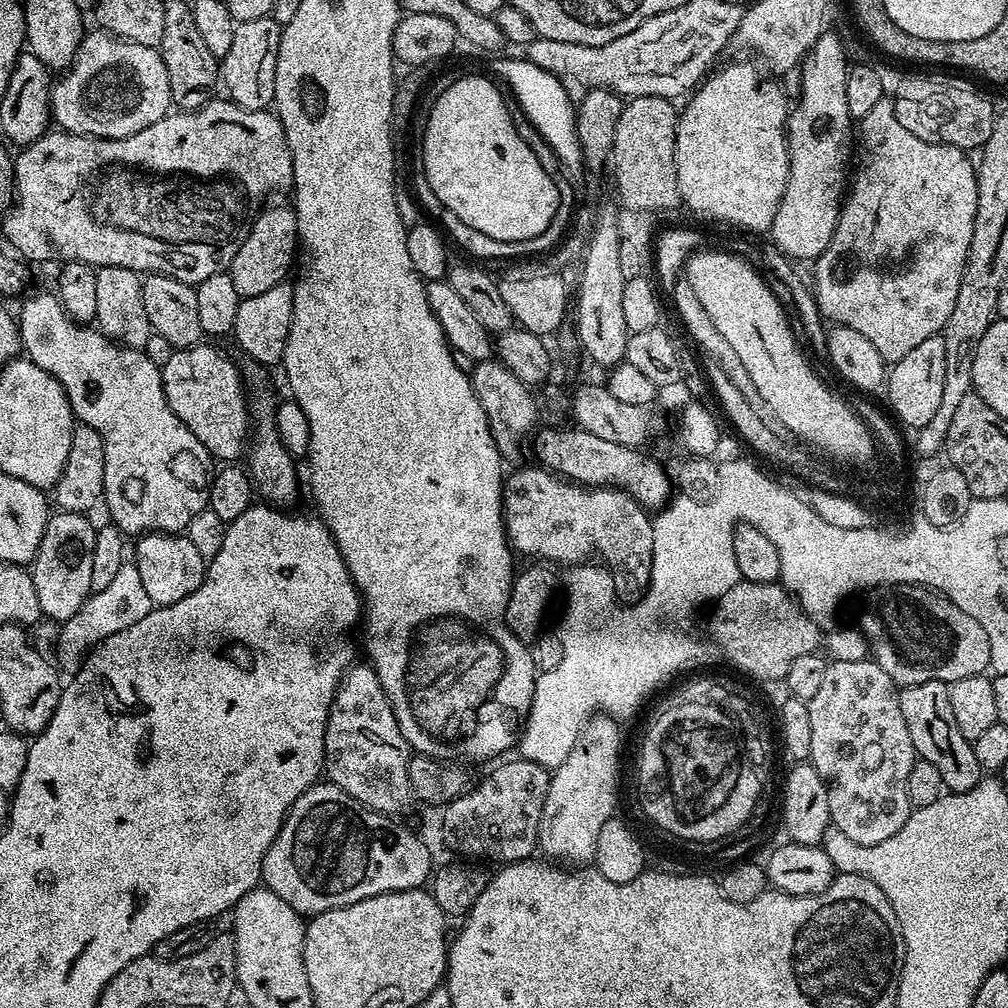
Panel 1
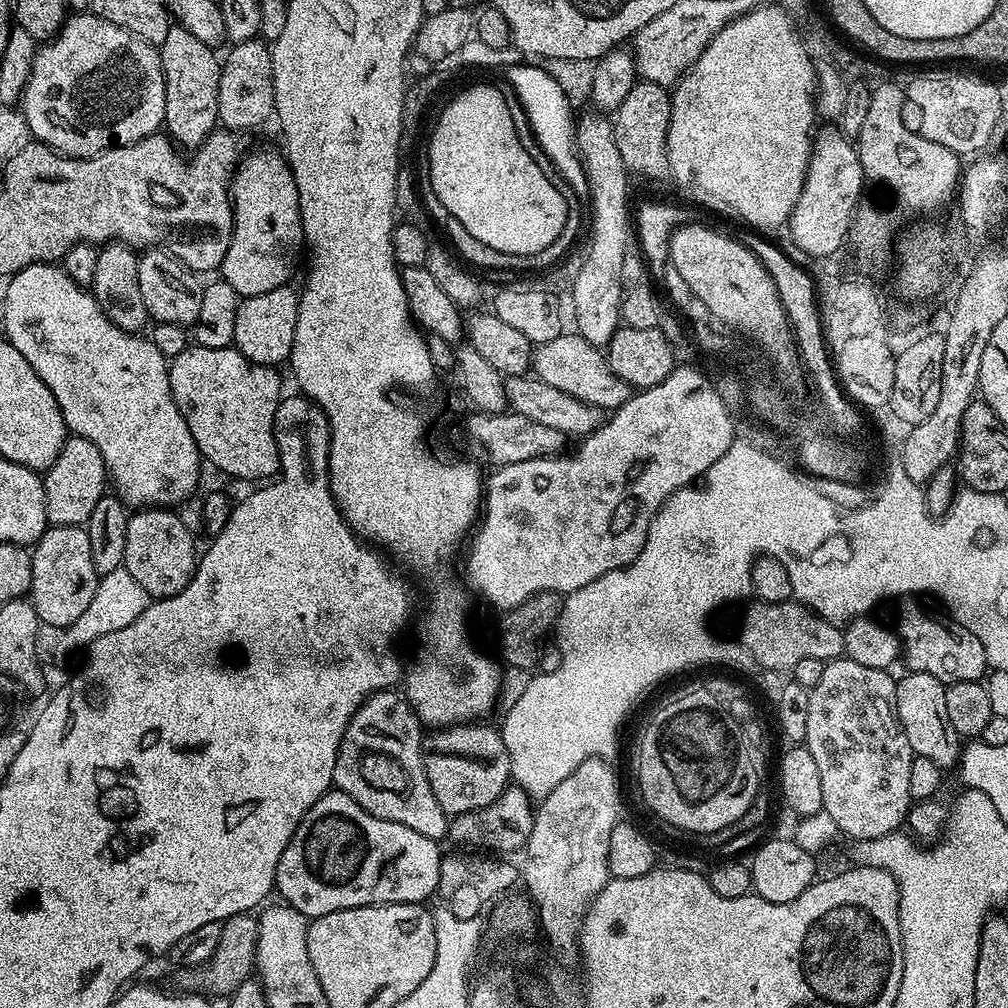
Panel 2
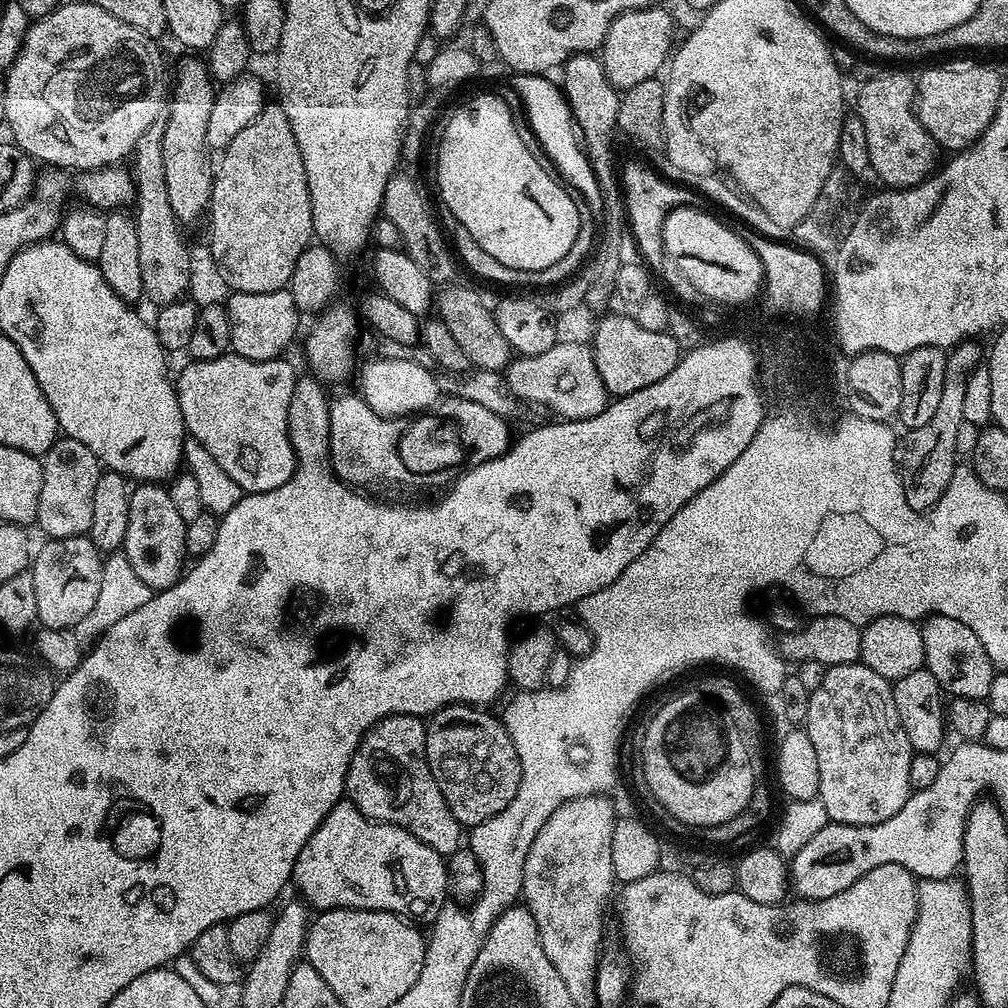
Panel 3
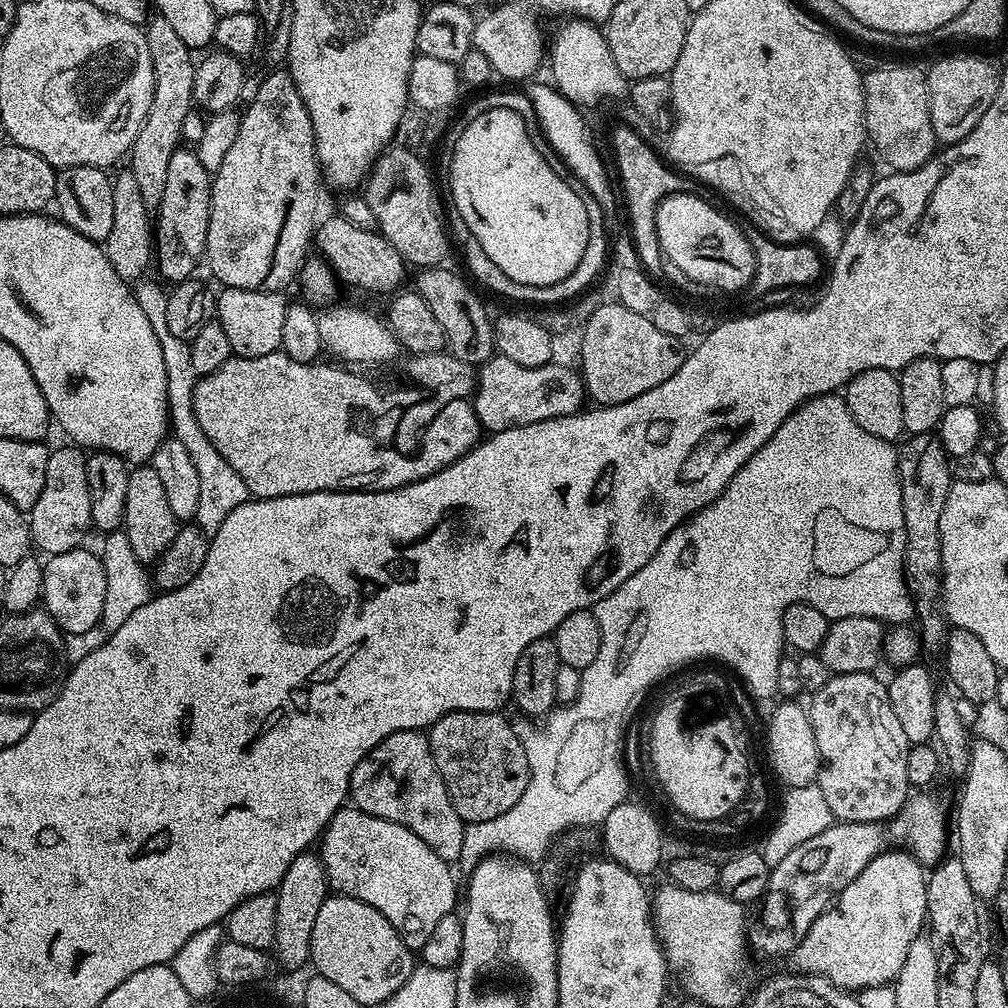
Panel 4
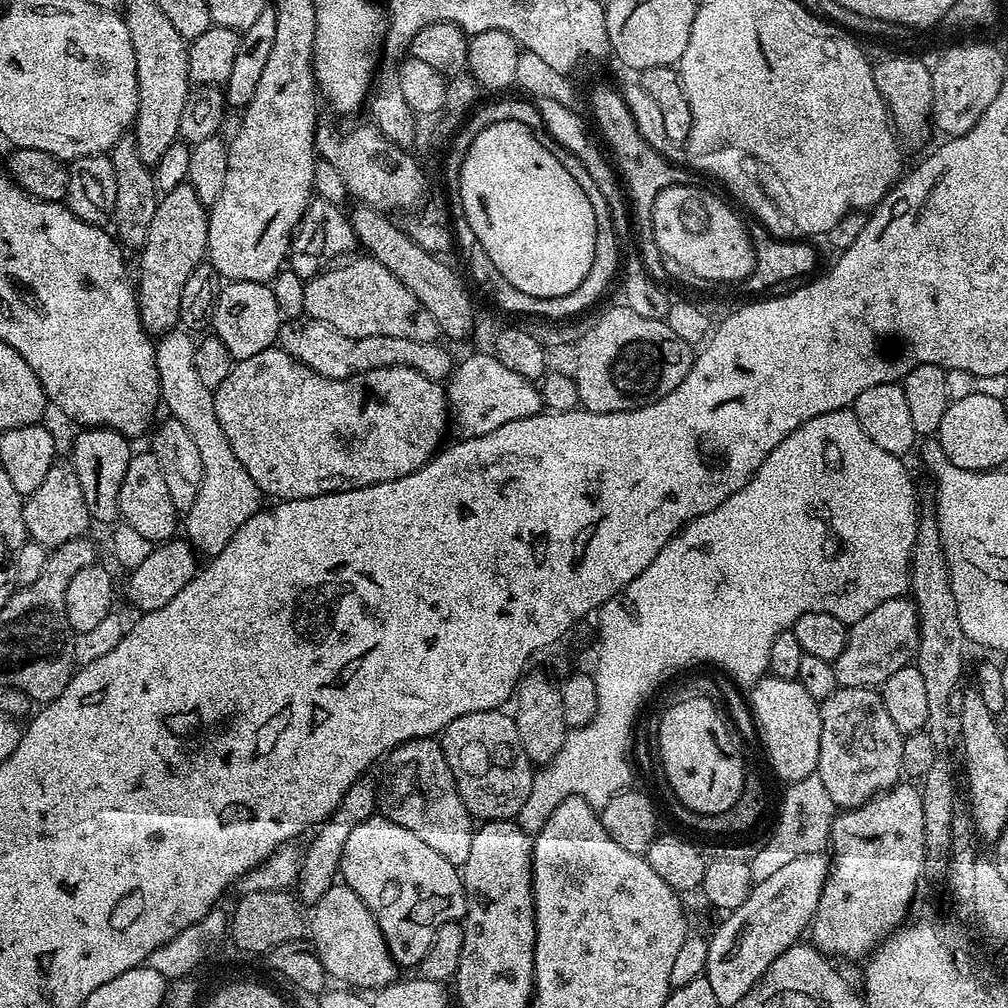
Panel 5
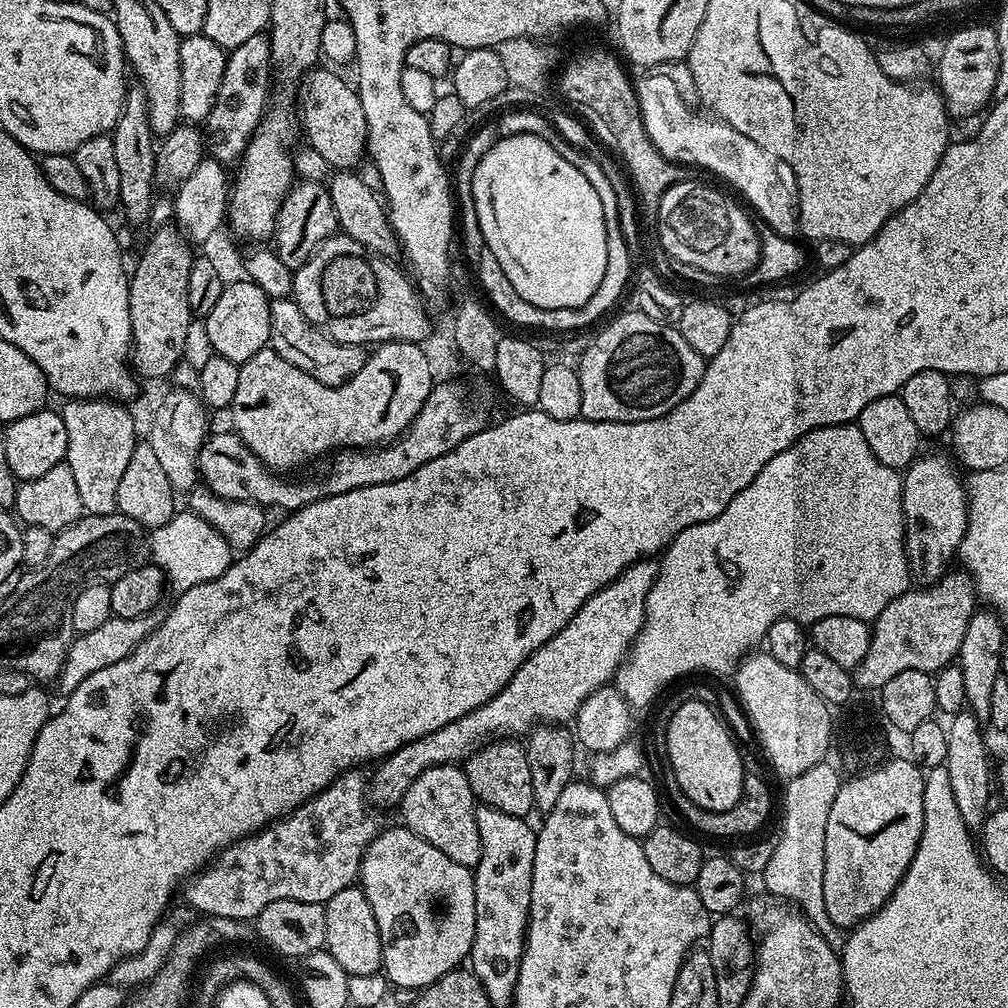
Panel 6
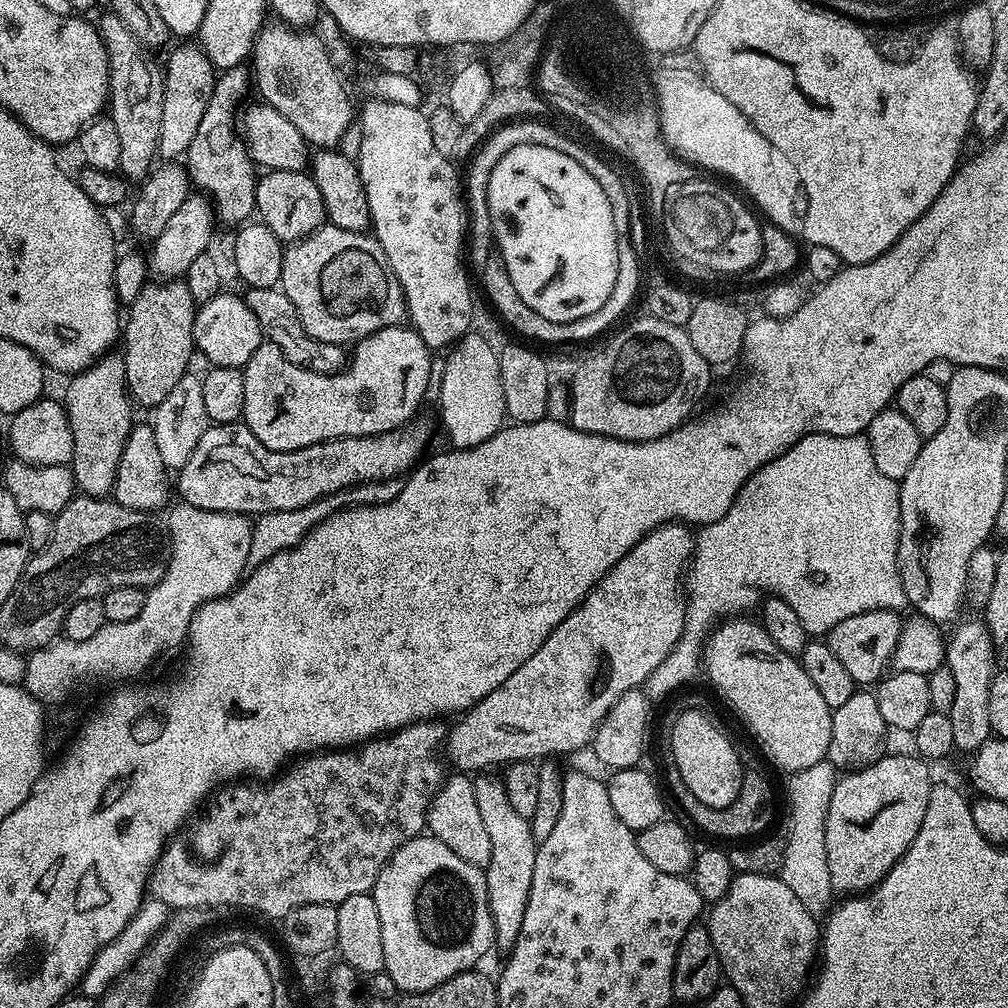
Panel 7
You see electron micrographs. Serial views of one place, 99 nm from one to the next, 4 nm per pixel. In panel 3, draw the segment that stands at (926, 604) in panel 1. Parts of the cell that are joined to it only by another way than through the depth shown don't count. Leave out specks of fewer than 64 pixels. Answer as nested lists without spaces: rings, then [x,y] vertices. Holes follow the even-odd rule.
[[[939,614],[927,617],[919,627],[925,647],[923,667],[927,668],[930,674],[934,674],[934,678],[938,678],[941,689],[952,698],[987,701],[990,682],[994,682],[997,669],[990,654],[986,654],[986,649],[982,647],[982,642],[978,642],[978,634],[974,634],[974,630],[970,630],[970,626],[966,626],[962,621]]]

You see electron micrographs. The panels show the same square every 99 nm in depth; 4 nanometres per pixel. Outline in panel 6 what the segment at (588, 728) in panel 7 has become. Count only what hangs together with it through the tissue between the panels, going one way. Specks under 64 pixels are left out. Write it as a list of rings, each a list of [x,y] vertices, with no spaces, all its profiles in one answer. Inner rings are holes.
[[[652,558],[631,564],[619,578],[607,584],[602,590],[598,590],[598,594],[591,596],[580,607],[578,614],[574,614],[574,618],[570,618],[570,622],[566,622],[566,626],[562,626],[562,630],[558,634],[554,634],[554,638],[550,638],[550,642],[546,642],[541,648],[534,650],[534,654],[530,654],[530,658],[526,658],[526,662],[522,662],[522,666],[518,666],[514,678],[510,678],[508,685],[498,694],[494,694],[494,698],[490,698],[490,702],[478,706],[478,710],[470,710],[470,714],[466,714],[454,722],[442,726],[442,730],[434,730],[434,734],[426,734],[422,738],[402,746],[389,756],[385,756],[375,765],[376,773],[368,780],[368,795],[371,803],[377,809],[386,806],[395,809],[414,778],[428,768],[439,764],[459,765],[478,748],[497,738],[520,738],[541,724],[564,726],[575,721],[576,711],[582,706],[582,702],[586,702],[586,698],[590,698],[590,694],[594,694],[594,690],[611,685],[615,681],[616,672],[624,663],[630,646],[635,642],[636,635],[644,624],[646,598],[650,594],[650,586],[654,586],[656,581],[657,567],[657,561]]]

